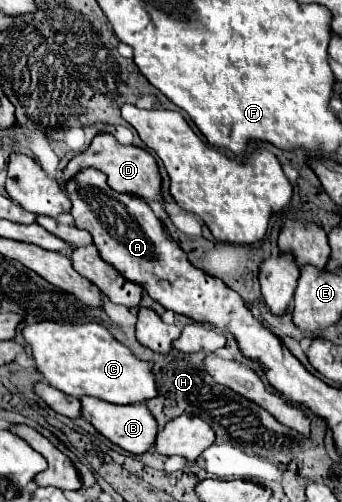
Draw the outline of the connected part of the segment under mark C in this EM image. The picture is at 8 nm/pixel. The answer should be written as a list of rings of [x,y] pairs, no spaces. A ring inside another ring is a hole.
[[[37,322],[23,328],[23,338],[31,346],[45,382],[69,396],[95,396],[111,404],[139,404],[159,394],[153,364],[139,360],[103,324]]]

